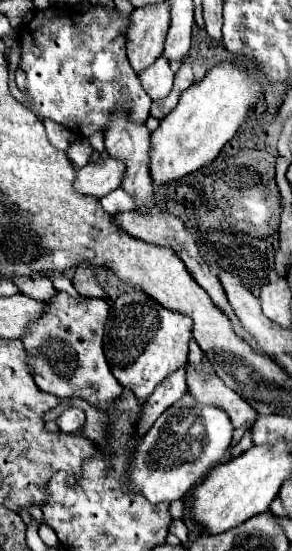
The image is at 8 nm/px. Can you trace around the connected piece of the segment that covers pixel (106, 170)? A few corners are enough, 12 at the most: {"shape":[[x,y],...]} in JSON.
{"shape":[[100,157],[76,171],[80,195],[104,197],[120,187],[124,163]]}

